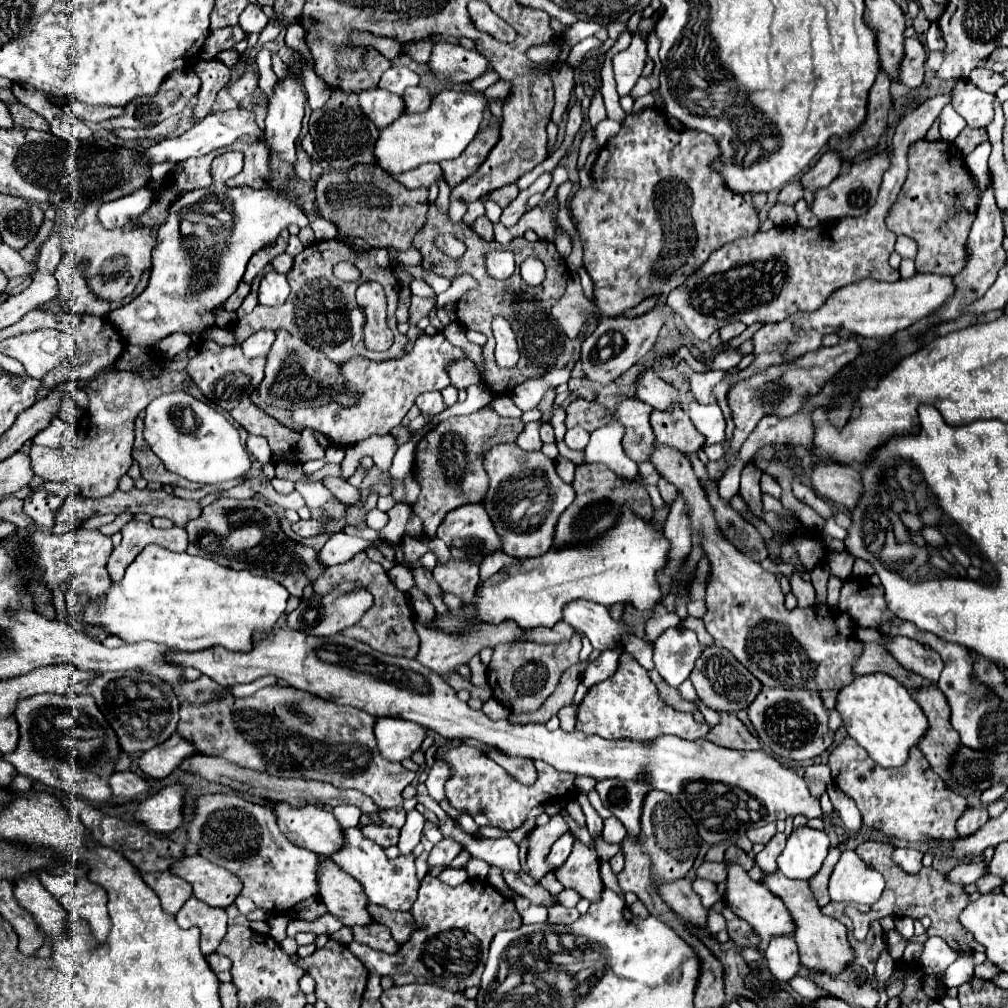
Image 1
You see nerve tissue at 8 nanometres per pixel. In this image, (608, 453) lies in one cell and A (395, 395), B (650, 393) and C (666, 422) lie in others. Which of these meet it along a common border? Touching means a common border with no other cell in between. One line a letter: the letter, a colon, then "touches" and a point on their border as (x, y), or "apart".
A: apart
B: apart
C: apart

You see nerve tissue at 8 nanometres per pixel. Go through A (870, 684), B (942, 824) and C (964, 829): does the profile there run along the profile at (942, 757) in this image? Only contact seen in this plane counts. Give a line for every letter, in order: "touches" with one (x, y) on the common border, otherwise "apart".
A: touches (923, 714)
B: touches (929, 763)
C: apart

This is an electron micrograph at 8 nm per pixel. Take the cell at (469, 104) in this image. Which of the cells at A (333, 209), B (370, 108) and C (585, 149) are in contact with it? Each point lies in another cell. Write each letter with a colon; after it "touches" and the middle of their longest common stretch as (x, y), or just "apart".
A: touches (383, 170)
B: touches (393, 121)
C: apart

